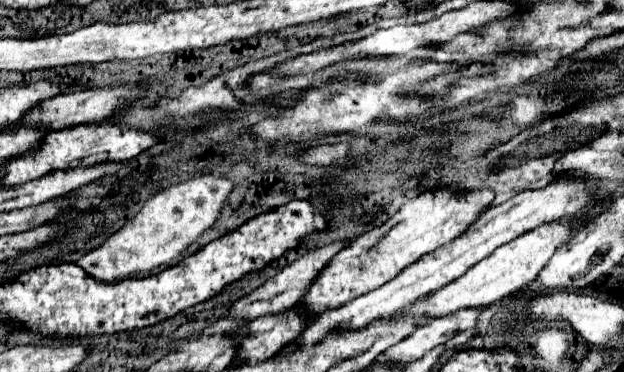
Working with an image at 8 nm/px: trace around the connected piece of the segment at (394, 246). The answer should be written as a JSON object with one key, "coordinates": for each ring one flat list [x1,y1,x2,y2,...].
{"coordinates":[[449,189,439,191,423,191,415,199,409,199,391,219,387,219,381,227,375,227,361,237,357,237,349,247,333,257,333,261,319,273,317,281,311,285,301,305,313,315,321,315,325,309,333,309,345,305,359,295,365,295,387,281,391,281,401,269,415,263,429,251,453,241,467,227,477,221,487,205,493,201,493,191,481,189,467,195,455,195]]}

